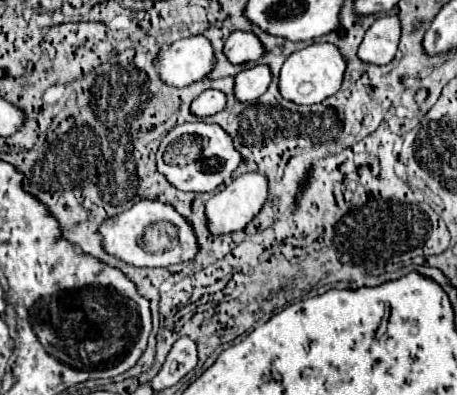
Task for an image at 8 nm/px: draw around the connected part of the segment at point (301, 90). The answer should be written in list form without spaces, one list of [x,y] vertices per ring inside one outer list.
[[[314,43],[292,53],[280,71],[280,93],[298,105],[314,105],[338,93],[346,71],[346,59],[334,43]]]

